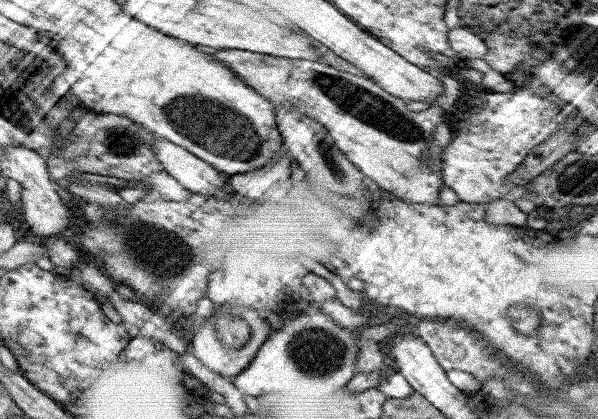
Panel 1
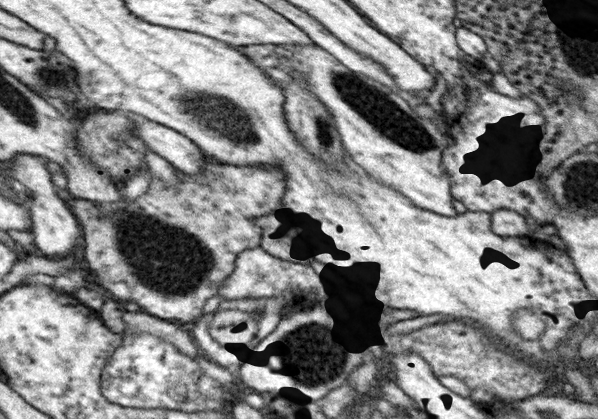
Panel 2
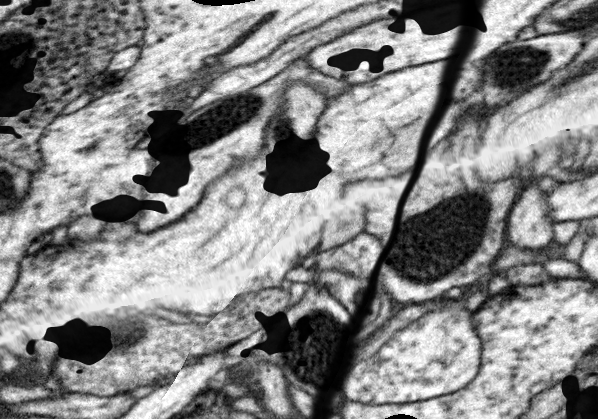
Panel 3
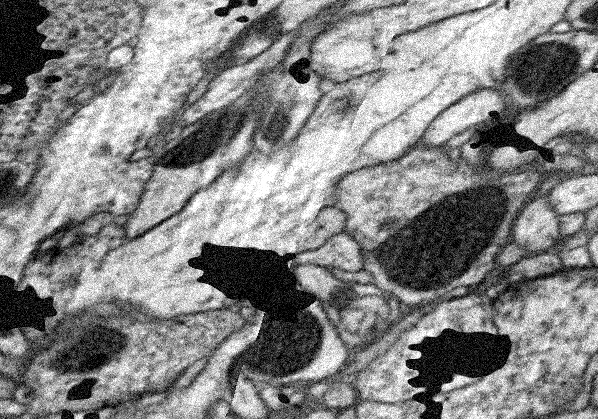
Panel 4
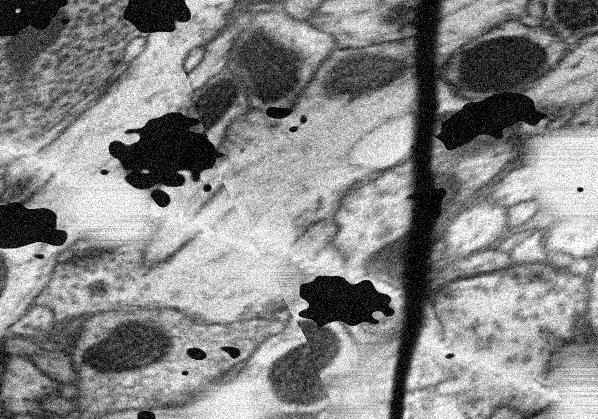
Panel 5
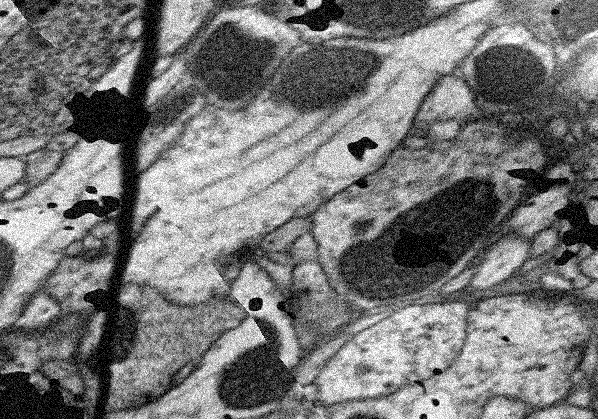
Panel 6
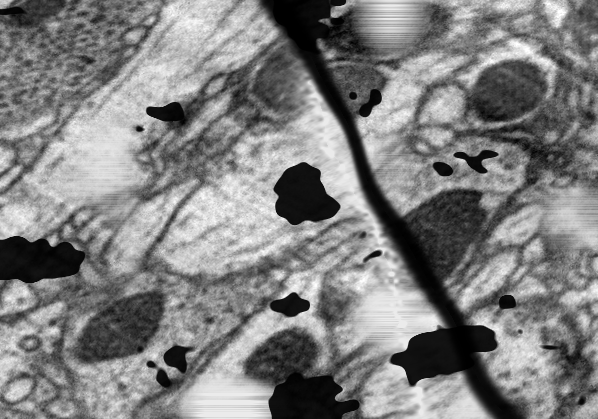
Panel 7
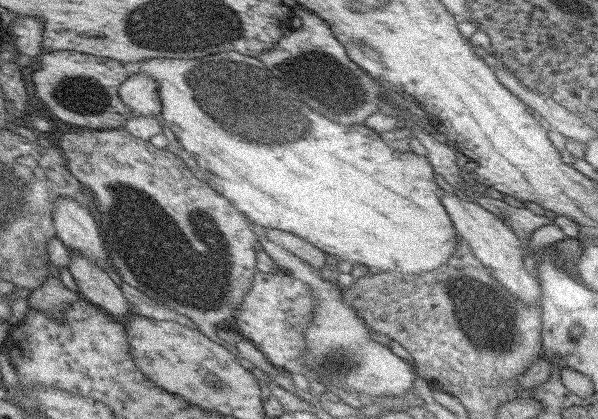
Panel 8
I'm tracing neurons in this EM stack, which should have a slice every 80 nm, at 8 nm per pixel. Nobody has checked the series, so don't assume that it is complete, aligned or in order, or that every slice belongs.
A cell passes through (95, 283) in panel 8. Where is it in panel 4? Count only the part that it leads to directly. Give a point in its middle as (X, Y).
(537, 227)

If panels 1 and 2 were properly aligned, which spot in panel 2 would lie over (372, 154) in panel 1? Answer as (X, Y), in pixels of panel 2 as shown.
(377, 160)

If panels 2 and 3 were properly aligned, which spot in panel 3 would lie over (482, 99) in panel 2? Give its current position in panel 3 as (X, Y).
(110, 110)

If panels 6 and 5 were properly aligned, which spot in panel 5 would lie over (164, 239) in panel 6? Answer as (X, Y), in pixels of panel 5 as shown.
(195, 267)

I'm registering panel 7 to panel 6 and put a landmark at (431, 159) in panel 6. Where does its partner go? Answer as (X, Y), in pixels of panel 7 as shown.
(425, 169)

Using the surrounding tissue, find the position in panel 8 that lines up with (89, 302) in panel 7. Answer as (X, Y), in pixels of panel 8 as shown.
(523, 282)

